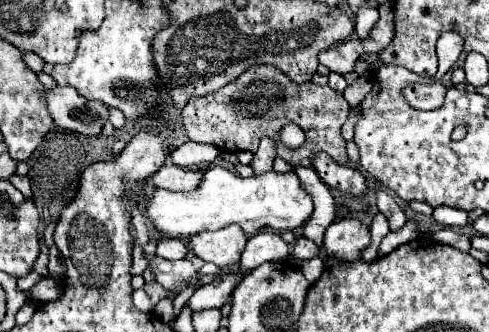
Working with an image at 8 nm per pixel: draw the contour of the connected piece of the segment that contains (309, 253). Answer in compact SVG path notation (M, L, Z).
M298 237L296 239L296 243L294 243L294 257L308 260L318 255L320 255L320 247L314 241L310 241L306 237Z

